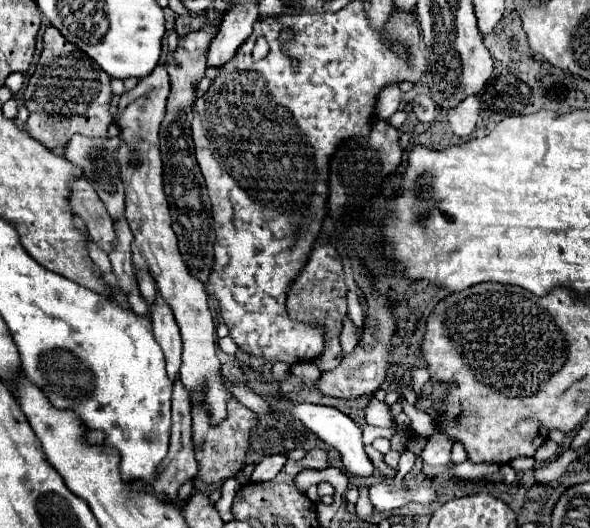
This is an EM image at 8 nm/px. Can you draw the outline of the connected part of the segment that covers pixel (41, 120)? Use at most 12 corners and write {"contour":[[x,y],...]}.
{"contour":[[47,25],[23,89],[29,135],[55,151],[107,137],[111,77]]}

